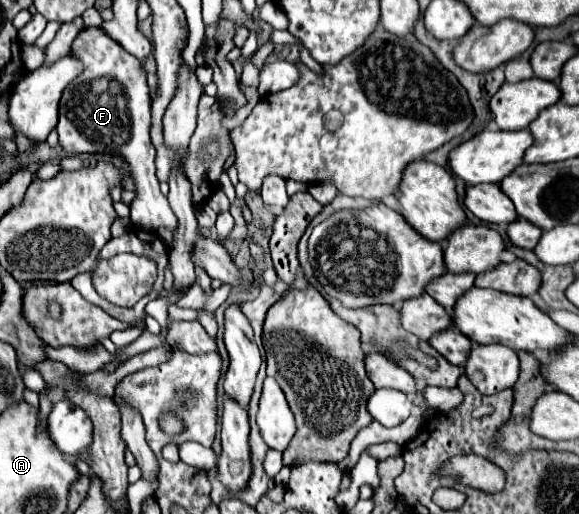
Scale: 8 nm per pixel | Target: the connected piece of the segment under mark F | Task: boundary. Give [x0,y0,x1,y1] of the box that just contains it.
[59,29,175,231]

